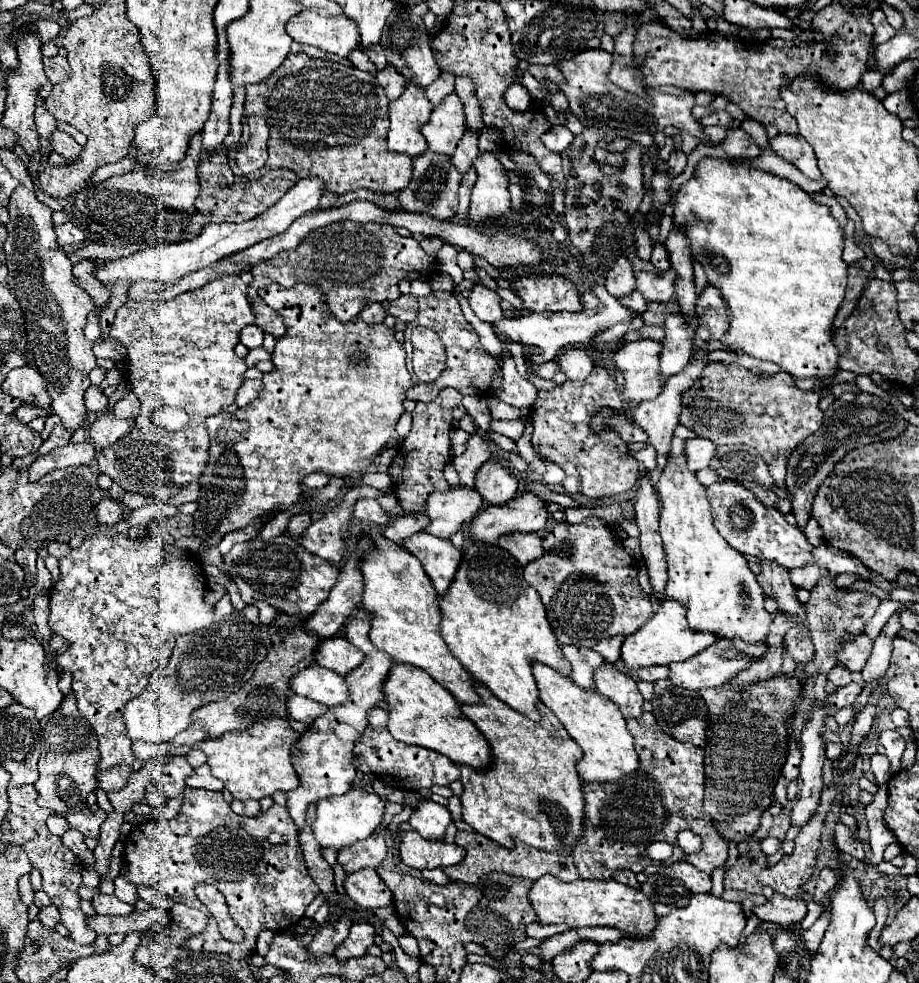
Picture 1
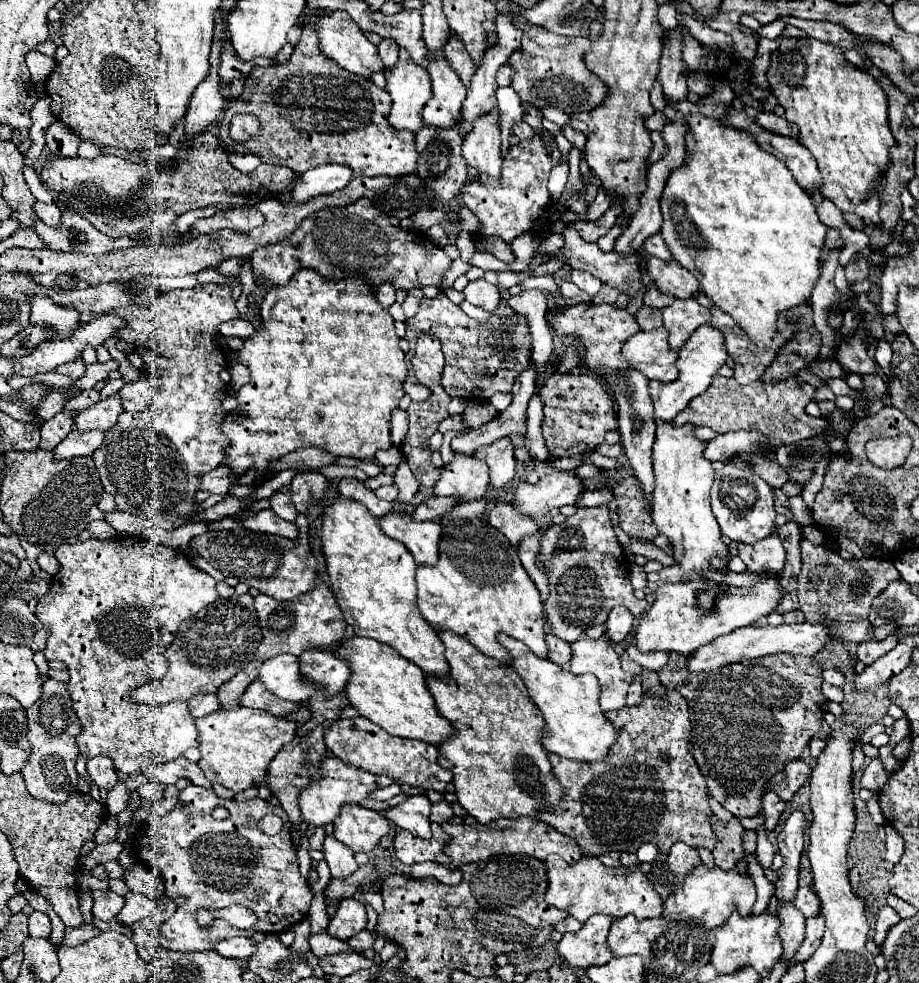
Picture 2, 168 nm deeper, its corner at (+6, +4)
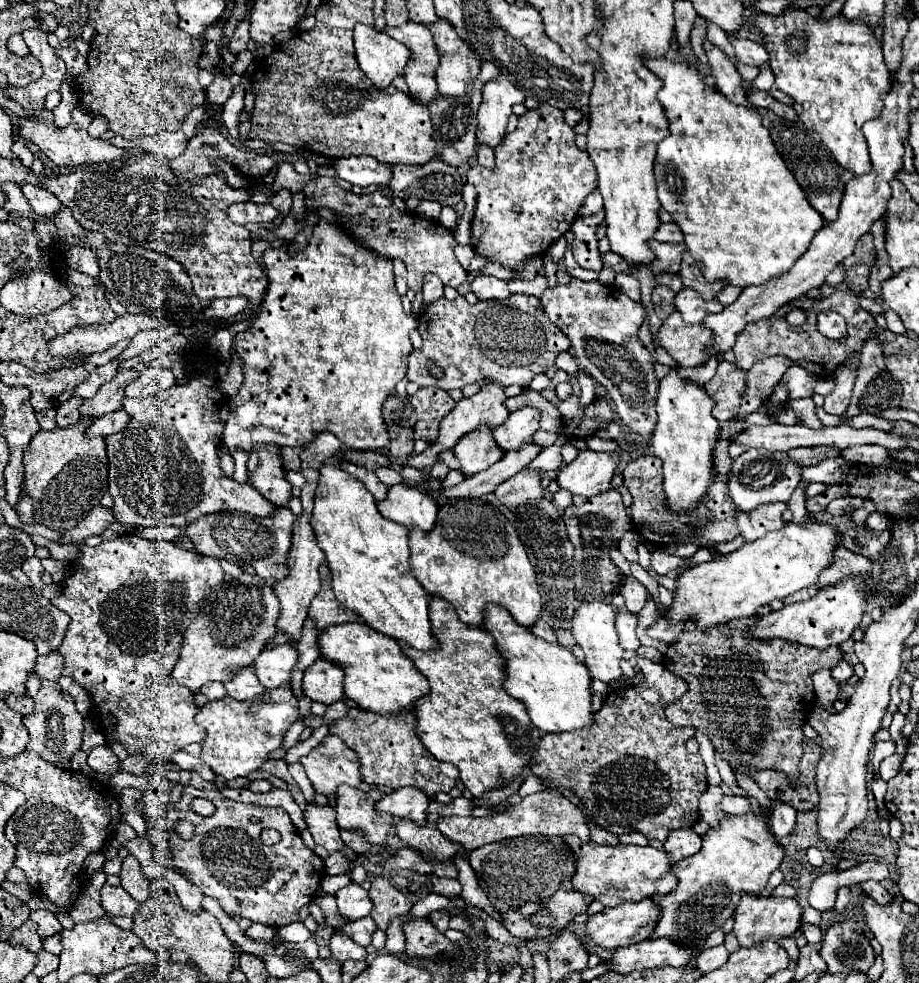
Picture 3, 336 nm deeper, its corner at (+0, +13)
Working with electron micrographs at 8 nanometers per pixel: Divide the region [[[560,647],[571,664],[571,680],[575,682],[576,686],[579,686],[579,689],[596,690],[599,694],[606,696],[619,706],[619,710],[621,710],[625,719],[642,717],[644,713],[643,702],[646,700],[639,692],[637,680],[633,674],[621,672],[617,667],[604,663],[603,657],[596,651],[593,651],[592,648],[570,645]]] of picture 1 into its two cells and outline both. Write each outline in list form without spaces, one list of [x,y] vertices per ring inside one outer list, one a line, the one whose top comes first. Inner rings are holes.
[[[564,645],[560,646],[571,664],[571,680],[582,690],[596,690],[595,674],[604,663],[603,657],[592,648]]]
[[[603,663],[596,671],[595,687],[596,692],[619,706],[625,719],[642,717],[643,702],[646,700],[639,692],[633,674],[621,672],[617,667]]]

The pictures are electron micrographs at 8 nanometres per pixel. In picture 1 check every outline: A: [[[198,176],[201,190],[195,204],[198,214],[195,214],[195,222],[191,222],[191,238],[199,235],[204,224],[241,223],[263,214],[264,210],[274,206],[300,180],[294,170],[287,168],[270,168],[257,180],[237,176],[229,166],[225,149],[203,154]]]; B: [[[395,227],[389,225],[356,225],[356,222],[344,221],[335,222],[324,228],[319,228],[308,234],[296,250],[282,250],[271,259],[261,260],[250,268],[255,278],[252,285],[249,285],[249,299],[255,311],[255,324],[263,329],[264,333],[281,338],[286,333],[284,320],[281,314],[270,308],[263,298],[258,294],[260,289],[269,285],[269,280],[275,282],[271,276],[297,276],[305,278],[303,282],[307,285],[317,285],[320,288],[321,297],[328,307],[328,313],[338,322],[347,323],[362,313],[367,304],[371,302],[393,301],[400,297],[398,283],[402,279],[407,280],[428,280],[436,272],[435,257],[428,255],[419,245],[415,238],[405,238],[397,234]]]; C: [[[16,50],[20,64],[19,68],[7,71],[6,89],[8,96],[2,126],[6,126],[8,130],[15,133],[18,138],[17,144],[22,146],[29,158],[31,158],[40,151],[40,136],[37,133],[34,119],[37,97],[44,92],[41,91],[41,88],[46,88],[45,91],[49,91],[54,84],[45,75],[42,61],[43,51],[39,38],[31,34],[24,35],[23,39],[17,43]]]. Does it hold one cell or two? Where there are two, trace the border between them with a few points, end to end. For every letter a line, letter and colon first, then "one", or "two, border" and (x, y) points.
A: one
B: one
C: one

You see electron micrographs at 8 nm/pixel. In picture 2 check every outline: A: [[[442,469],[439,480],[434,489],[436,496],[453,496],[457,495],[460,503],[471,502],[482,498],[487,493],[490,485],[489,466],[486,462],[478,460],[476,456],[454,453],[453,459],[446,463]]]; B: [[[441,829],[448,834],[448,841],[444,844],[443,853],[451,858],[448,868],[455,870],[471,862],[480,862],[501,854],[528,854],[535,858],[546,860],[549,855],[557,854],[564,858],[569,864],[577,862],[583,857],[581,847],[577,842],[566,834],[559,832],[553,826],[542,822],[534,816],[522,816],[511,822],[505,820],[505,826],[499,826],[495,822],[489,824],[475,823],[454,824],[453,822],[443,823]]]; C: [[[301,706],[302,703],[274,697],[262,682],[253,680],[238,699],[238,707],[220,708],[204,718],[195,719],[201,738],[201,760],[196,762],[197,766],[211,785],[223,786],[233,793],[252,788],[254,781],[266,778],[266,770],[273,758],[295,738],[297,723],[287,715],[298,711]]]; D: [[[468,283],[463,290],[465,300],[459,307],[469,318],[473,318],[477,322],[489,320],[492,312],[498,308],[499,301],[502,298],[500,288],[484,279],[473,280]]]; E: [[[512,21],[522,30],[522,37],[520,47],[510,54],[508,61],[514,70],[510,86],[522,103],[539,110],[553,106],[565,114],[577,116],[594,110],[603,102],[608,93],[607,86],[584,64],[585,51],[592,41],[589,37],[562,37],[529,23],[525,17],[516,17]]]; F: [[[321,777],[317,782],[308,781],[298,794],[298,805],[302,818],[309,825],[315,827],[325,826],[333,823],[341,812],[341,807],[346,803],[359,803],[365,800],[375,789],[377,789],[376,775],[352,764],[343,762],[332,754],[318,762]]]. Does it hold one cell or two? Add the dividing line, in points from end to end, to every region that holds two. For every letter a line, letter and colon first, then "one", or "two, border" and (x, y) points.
A: one
B: one
C: two, border (238, 707), (253, 707), (286, 717)
D: two, border (465, 300), (478, 306), (491, 313)
E: one
F: one

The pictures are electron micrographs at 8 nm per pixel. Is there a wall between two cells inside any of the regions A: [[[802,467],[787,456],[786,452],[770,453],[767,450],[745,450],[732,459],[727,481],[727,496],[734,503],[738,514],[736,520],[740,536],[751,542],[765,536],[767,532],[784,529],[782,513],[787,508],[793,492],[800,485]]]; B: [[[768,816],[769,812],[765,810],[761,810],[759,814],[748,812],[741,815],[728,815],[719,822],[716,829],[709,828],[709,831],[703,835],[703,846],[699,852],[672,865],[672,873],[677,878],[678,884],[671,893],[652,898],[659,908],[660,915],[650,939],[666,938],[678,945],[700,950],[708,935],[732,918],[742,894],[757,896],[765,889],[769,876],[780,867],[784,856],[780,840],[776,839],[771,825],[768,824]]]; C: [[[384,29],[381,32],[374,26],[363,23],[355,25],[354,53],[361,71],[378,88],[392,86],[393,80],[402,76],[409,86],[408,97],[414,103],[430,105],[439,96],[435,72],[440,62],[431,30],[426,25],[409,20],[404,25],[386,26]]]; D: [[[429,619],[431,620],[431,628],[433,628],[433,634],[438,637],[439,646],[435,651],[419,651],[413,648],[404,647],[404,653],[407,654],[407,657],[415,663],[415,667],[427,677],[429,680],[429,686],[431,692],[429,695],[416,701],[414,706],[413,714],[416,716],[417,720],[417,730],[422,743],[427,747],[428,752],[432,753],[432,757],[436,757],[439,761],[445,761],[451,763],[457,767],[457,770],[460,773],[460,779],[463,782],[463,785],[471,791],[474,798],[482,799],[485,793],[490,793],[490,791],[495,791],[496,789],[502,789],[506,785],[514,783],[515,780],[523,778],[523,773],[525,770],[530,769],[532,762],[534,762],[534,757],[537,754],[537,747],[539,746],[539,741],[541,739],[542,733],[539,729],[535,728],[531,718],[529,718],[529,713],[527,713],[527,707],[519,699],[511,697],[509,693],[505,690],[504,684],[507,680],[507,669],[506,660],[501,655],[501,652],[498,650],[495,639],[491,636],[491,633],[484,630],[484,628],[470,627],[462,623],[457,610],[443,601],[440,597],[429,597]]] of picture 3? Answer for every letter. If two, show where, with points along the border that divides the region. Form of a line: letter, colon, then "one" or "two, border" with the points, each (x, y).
A: two, border (785, 504), (782, 502), (760, 504), (749, 512), (738, 512)
B: one
C: two, border (384, 31), (400, 42), (410, 54), (409, 61), (403, 68), (402, 75)
D: one

